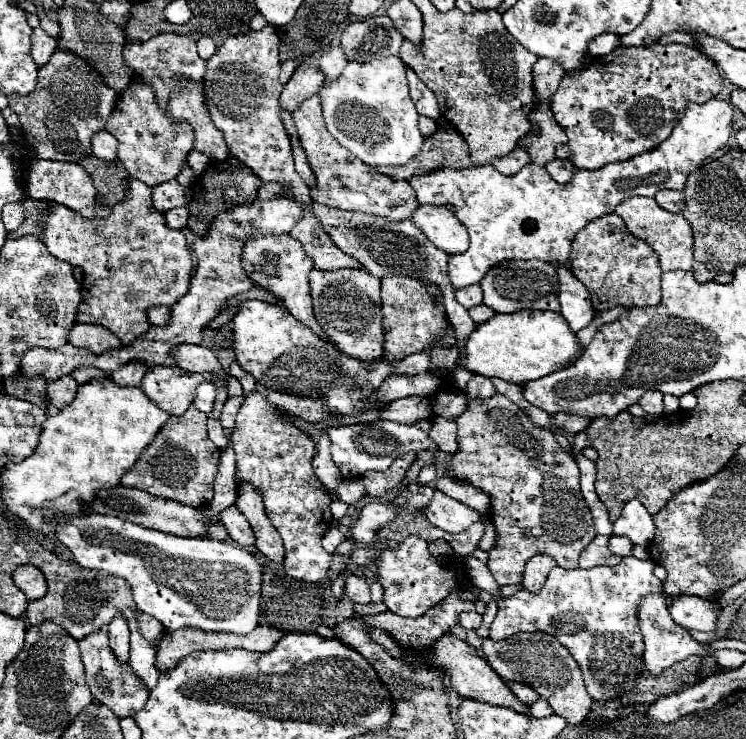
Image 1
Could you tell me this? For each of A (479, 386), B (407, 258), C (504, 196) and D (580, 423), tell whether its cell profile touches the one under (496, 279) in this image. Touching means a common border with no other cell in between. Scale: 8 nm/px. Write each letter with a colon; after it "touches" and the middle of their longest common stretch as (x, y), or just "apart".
A: apart
B: apart
C: touches (532, 259)
D: apart

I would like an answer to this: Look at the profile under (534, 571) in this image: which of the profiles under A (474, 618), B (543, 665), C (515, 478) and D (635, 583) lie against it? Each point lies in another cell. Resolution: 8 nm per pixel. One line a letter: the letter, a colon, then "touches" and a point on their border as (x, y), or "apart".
A: apart
B: apart
C: touches (532, 557)
D: touches (543, 586)

